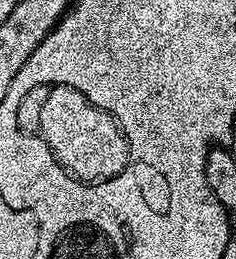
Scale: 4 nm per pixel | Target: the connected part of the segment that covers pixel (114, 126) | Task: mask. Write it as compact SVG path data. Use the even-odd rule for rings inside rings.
M53 80L39 82L39 90L43 90L43 98L39 100L37 122L27 130L43 144L41 150L57 152L67 172L85 180L115 180L135 164L129 154L133 142L129 140L127 126L115 118L111 106L101 106L85 90L69 82L59 86Z

